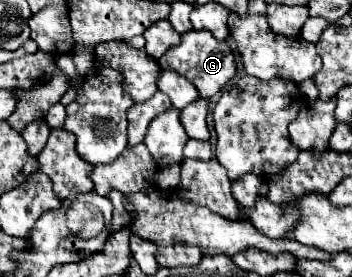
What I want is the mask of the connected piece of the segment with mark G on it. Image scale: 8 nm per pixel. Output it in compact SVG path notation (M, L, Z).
M191 30L185 32L181 36L181 44L175 48L169 48L161 58L159 58L159 66L165 70L175 70L181 76L189 78L195 88L199 90L199 94L203 98L211 98L217 92L223 90L223 86L235 76L237 72L237 64L235 64L235 54L231 50L231 46L223 40L215 40L215 36L209 30Z

